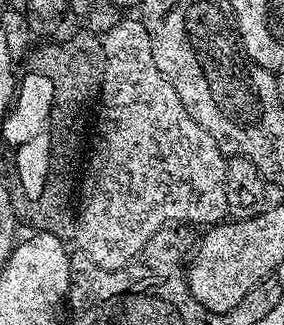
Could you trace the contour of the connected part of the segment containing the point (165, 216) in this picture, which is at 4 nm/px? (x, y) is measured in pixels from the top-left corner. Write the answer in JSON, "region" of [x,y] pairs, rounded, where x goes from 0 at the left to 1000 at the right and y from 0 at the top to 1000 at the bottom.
{"region":[[[426,52],[423,68],[401,74],[401,86],[387,86],[387,98],[373,98],[359,111],[366,231],[352,268],[356,298],[345,314],[345,338],[352,326],[352,378],[338,388],[338,440],[317,449],[324,477],[313,486],[306,477],[303,508],[292,514],[289,545],[275,560],[275,655],[261,745],[264,754],[282,754],[285,772],[278,769],[278,778],[306,803],[338,815],[349,831],[423,831],[430,822],[458,815],[500,775],[514,738],[528,738],[528,726],[542,726],[542,714],[620,689],[606,683],[771,689],[803,671],[803,643],[796,640],[796,517],[803,505],[796,477],[775,458],[771,443],[746,428],[739,406],[715,400],[669,357],[662,329],[641,320],[641,308],[627,308],[627,283],[613,283],[613,258],[599,258],[599,246],[585,246],[585,234],[570,234],[570,222],[556,222],[556,197],[542,197],[542,132],[535,132],[532,111],[521,108],[518,86],[525,89],[525,83],[489,52],[479,55]]]}

